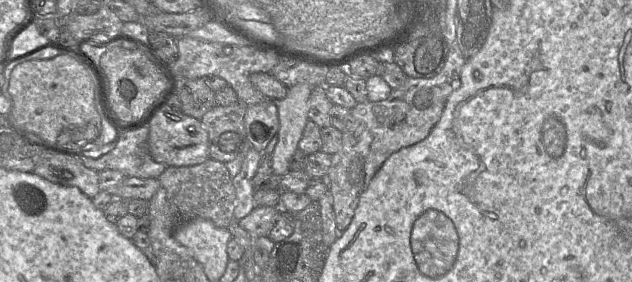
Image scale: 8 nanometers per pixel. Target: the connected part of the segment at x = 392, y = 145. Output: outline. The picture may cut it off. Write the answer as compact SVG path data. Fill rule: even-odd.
M457 41L448 44L448 47L449 53L445 65L434 77L412 78L407 76L405 82L399 88L392 89L387 99L378 102L358 103L352 109L352 128L343 133L342 147L336 154L332 155L331 166L326 177L328 190L333 197L333 210L339 233L345 231L350 225L361 195L368 188L383 163L393 153L425 140L439 121L447 99L455 89L465 64L465 58Z

